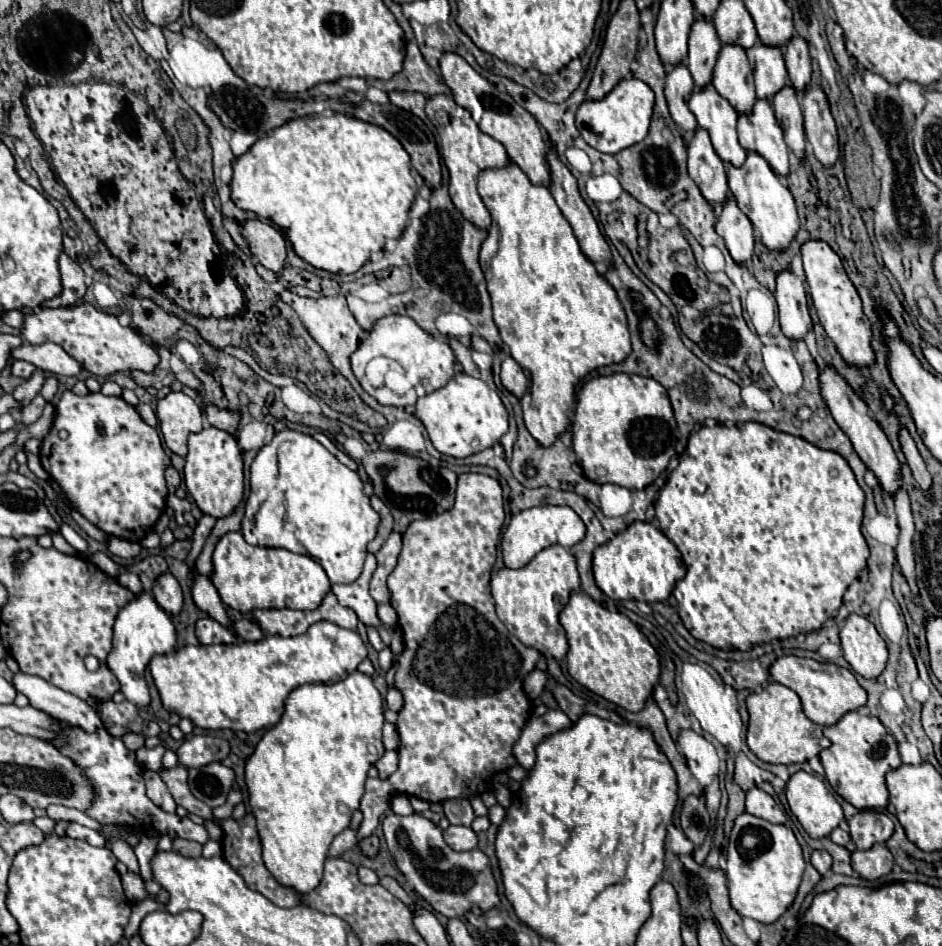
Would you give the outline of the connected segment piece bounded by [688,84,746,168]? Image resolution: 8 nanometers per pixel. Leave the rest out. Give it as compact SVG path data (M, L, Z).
M712 84L704 88L704 92L692 92L692 100L688 102L690 112L696 116L698 128L706 130L716 154L724 164L742 166L746 160L746 152L740 148L736 140L736 122L738 116L732 112L732 106L722 96L716 96Z

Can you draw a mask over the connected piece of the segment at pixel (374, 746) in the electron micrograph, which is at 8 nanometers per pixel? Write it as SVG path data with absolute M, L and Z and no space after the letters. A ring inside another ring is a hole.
M354 672L346 680L340 680L336 684L304 684L304 686L296 688L288 698L282 720L276 726L272 726L258 742L254 754L246 762L246 784L248 784L248 792L250 792L250 808L256 818L256 826L258 826L262 848L264 848L264 864L276 876L276 880L280 880L280 884L294 888L298 894L306 894L320 884L324 860L328 858L328 846L336 834L340 834L344 828L350 826L350 818L352 818L354 810L360 806L360 798L364 794L364 782L366 782L368 770L380 758L380 750L384 754L382 726L384 726L384 706L382 706L380 692L376 690L370 676L364 676L362 672ZM342 806L347 808L346 812L342 812Z

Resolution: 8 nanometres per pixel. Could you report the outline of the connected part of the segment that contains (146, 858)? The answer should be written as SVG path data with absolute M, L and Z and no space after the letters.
M145 834L141 837L140 843L134 848L139 863L140 875L145 882L152 877L150 860L155 852L158 839L158 837Z

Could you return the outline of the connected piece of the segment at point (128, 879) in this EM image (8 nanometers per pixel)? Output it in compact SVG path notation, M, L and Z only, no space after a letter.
M126 872L122 876L122 888L124 888L124 894L128 896L128 900L132 900L132 902L140 902L146 898L146 888L138 874Z

